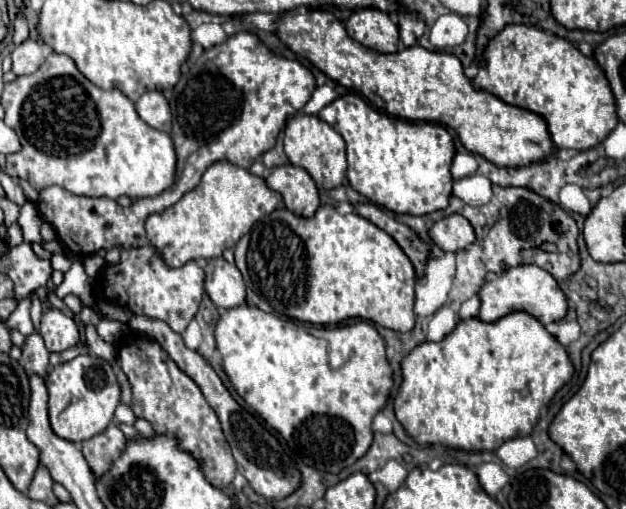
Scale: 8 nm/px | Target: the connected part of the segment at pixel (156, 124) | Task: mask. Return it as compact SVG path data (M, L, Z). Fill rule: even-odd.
M157 90L145 92L137 102L135 110L143 122L147 122L151 128L161 132L171 132L171 110L165 96Z

